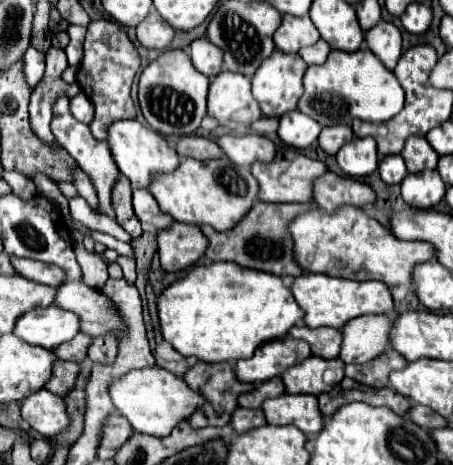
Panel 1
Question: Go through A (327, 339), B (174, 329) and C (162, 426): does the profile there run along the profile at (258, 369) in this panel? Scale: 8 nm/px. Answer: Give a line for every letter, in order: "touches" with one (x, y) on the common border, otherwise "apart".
A: touches (303, 340)
B: touches (258, 346)
C: apart

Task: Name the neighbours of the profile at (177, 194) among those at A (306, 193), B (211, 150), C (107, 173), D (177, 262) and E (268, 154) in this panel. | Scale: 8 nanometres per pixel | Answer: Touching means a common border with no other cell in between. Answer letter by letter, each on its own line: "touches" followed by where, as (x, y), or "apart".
A: touches (257, 180)
B: touches (204, 160)
C: apart
D: touches (188, 223)
E: touches (235, 163)

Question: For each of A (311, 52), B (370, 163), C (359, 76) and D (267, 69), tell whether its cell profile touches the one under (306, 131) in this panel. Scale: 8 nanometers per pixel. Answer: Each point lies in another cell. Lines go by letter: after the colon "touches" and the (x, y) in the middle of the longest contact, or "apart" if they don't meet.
A: apart
B: apart
C: touches (309, 116)
D: touches (286, 112)

